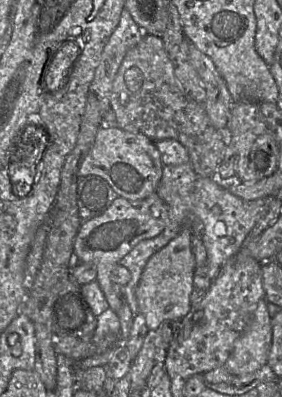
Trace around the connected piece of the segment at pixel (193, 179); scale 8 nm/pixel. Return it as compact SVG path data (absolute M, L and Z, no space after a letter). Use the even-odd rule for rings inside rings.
M190 162L180 165L163 165L162 176L156 192L168 207L166 227L158 236L140 241L119 262L132 275L131 280L122 287L122 294L129 304L133 316L138 313L136 288L148 259L174 239L182 228L190 227L192 235L198 234L202 238L207 252L208 274L213 280L224 263L240 250L264 205L264 199L243 200L235 196L225 187L224 183L215 177L199 176ZM218 221L222 221L226 225L226 235L224 236L214 233L214 226Z

